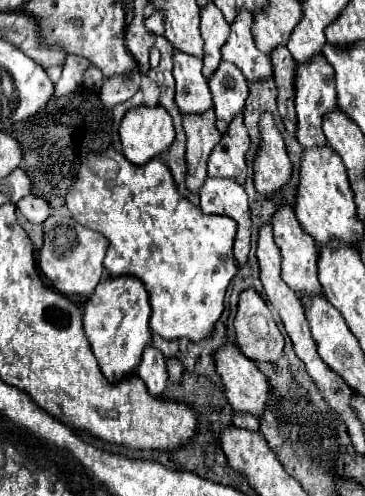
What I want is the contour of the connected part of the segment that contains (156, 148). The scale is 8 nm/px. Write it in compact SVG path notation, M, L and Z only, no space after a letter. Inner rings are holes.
M162 105L132 107L120 123L120 141L124 157L134 165L144 165L172 145L172 117Z

